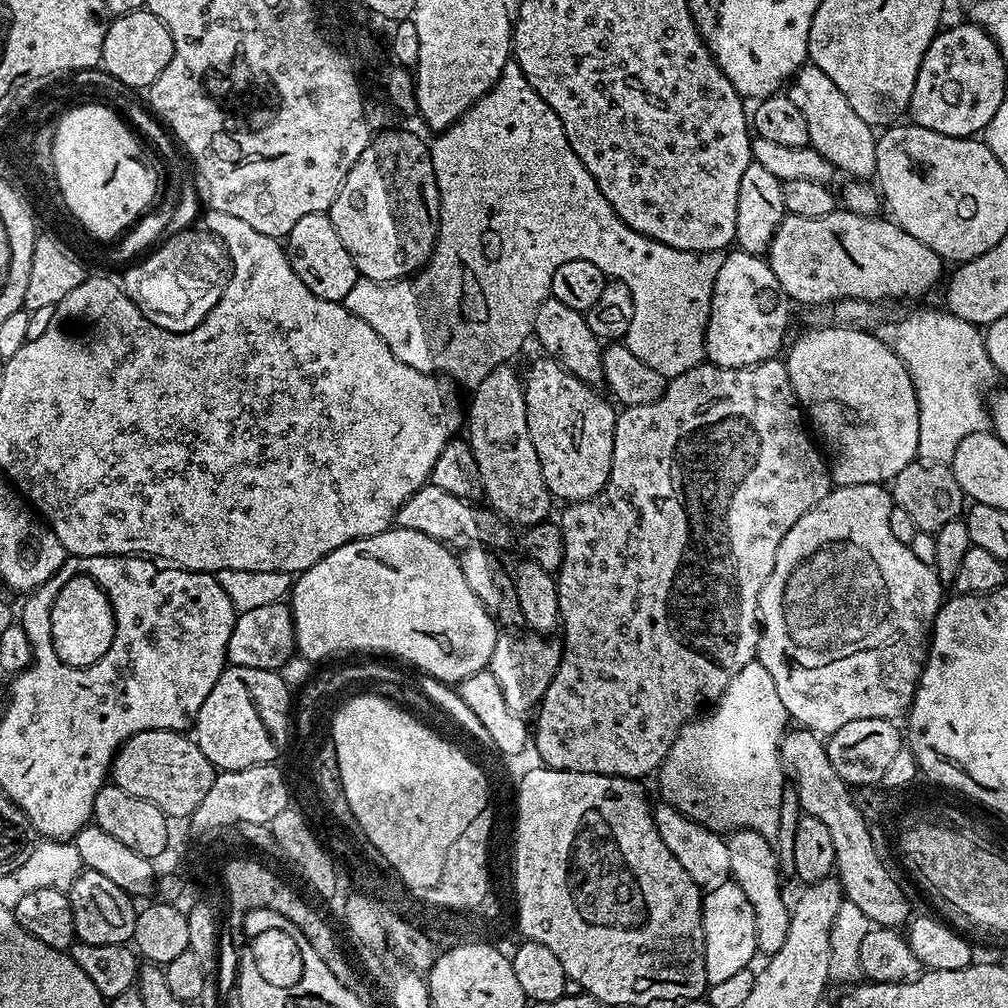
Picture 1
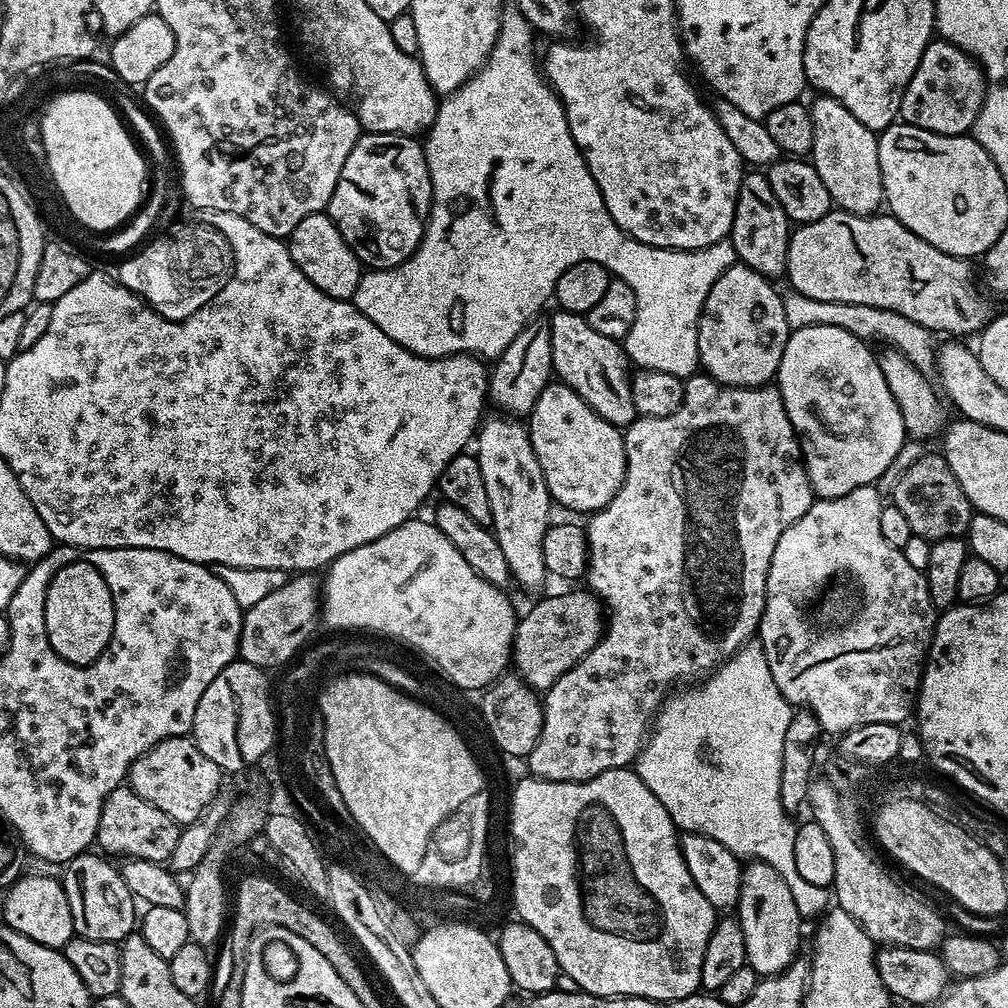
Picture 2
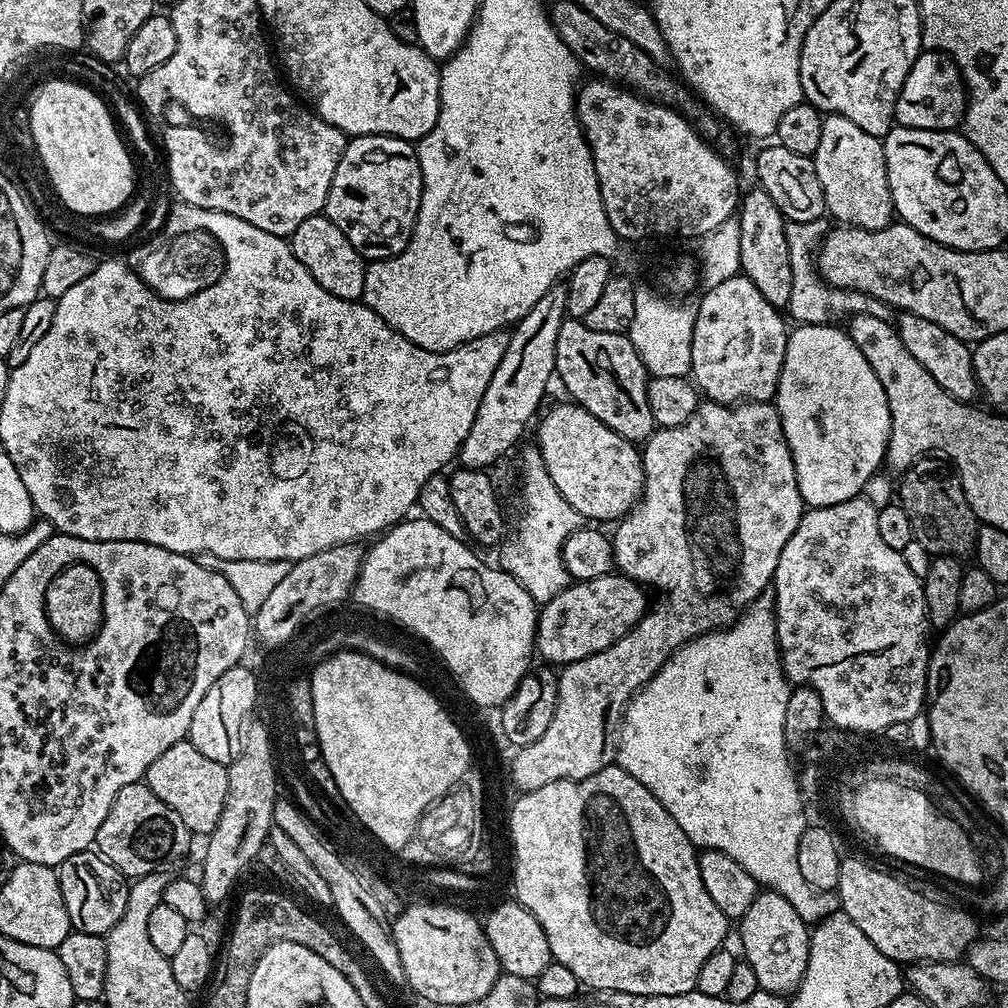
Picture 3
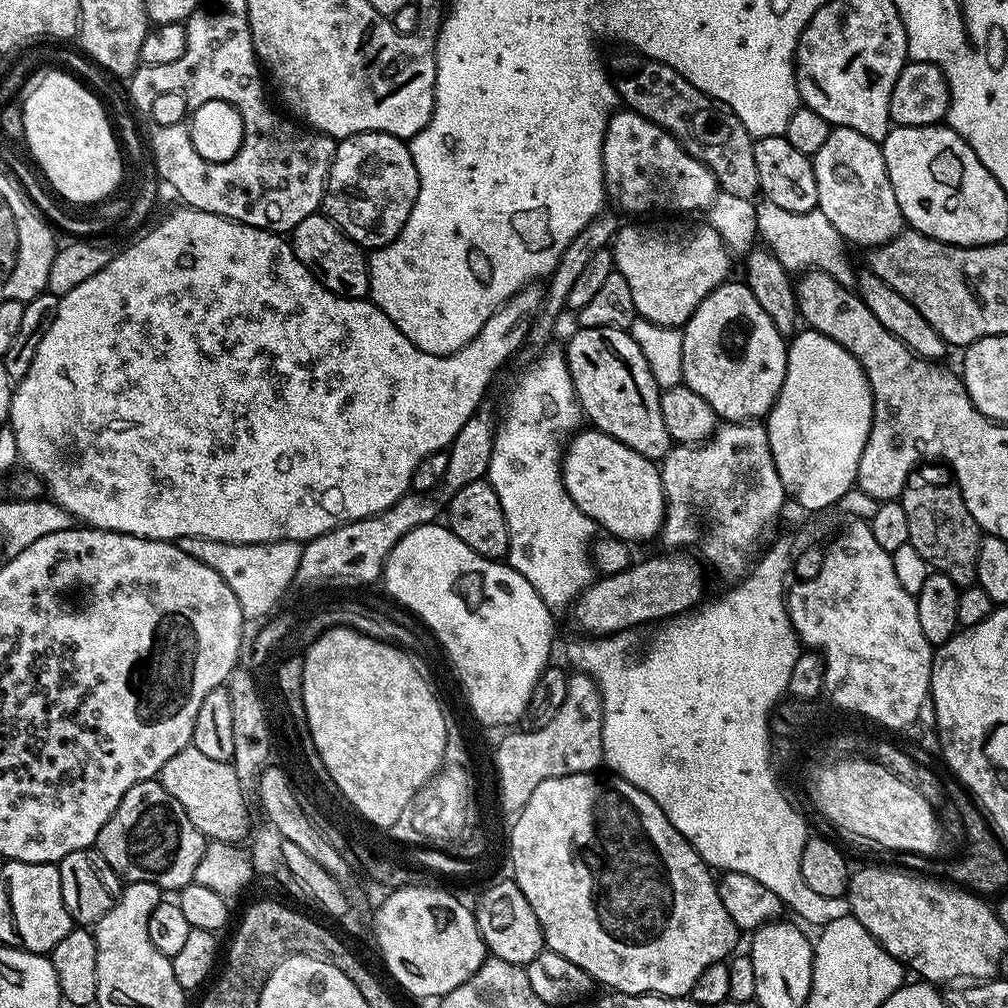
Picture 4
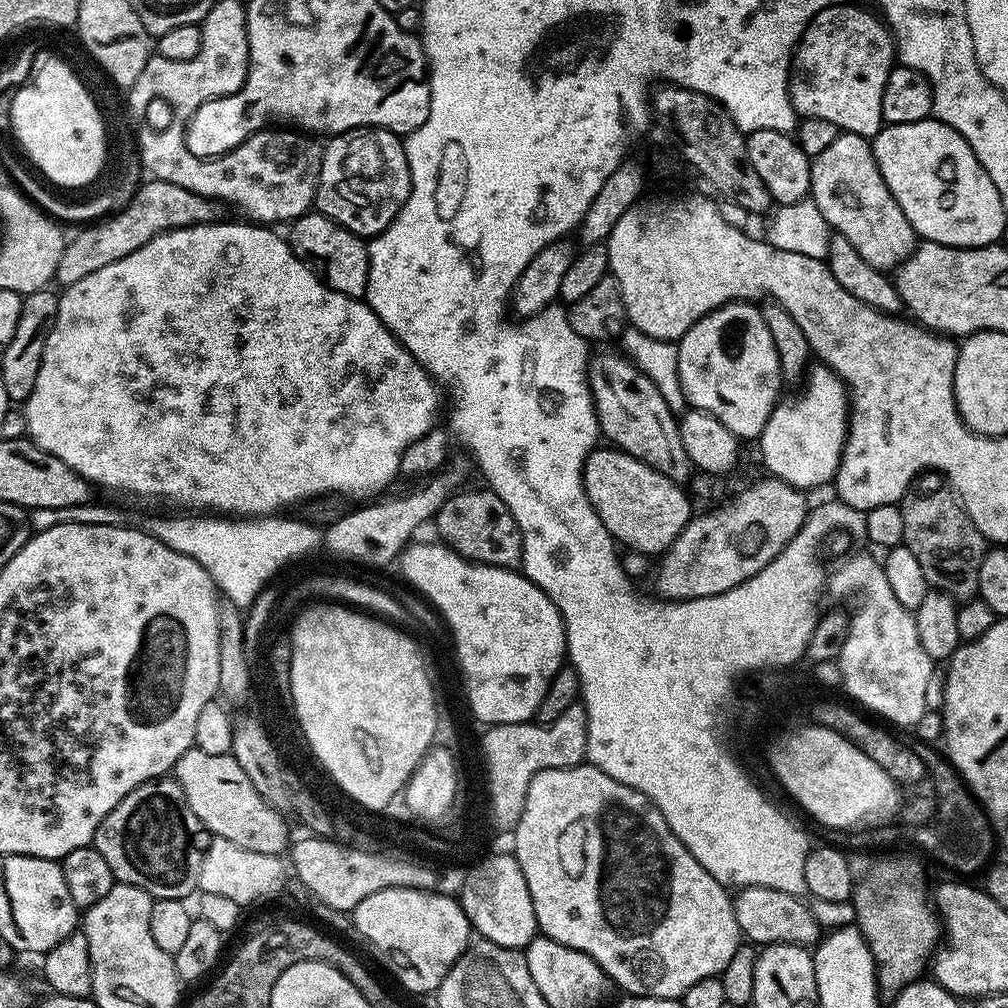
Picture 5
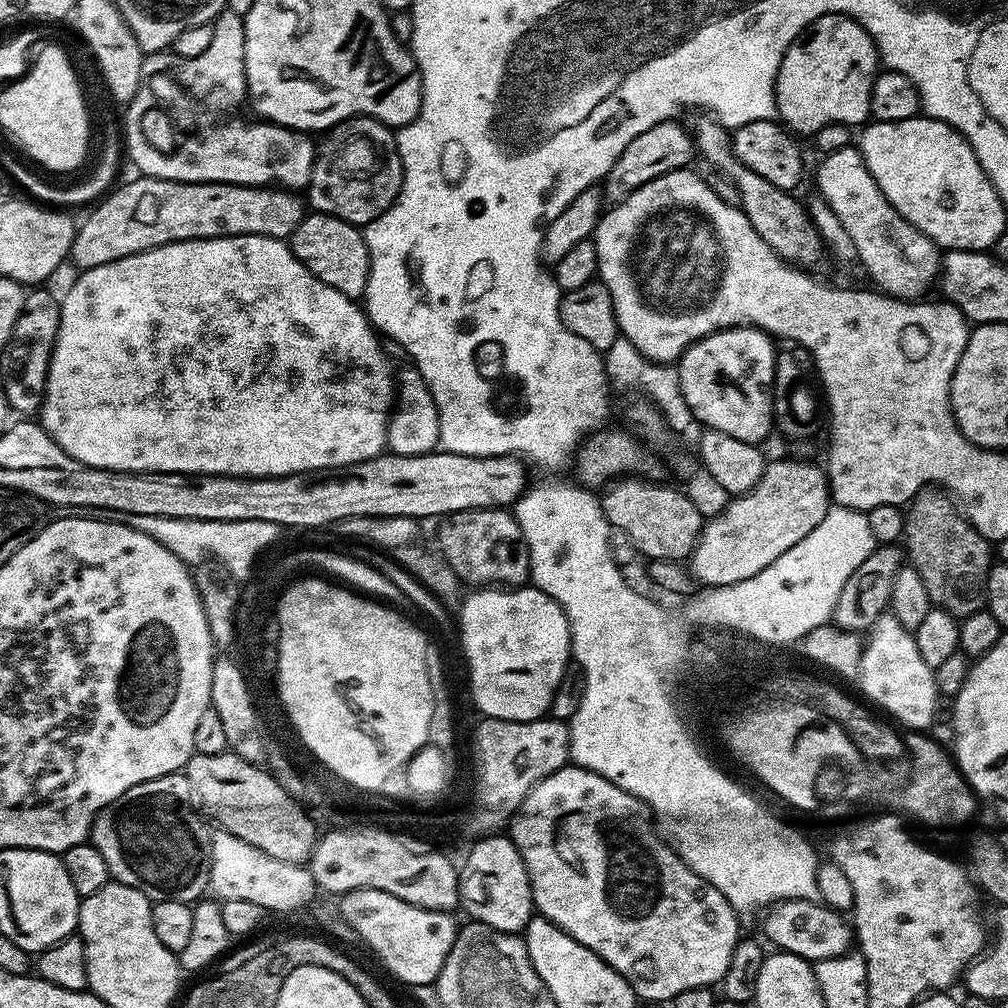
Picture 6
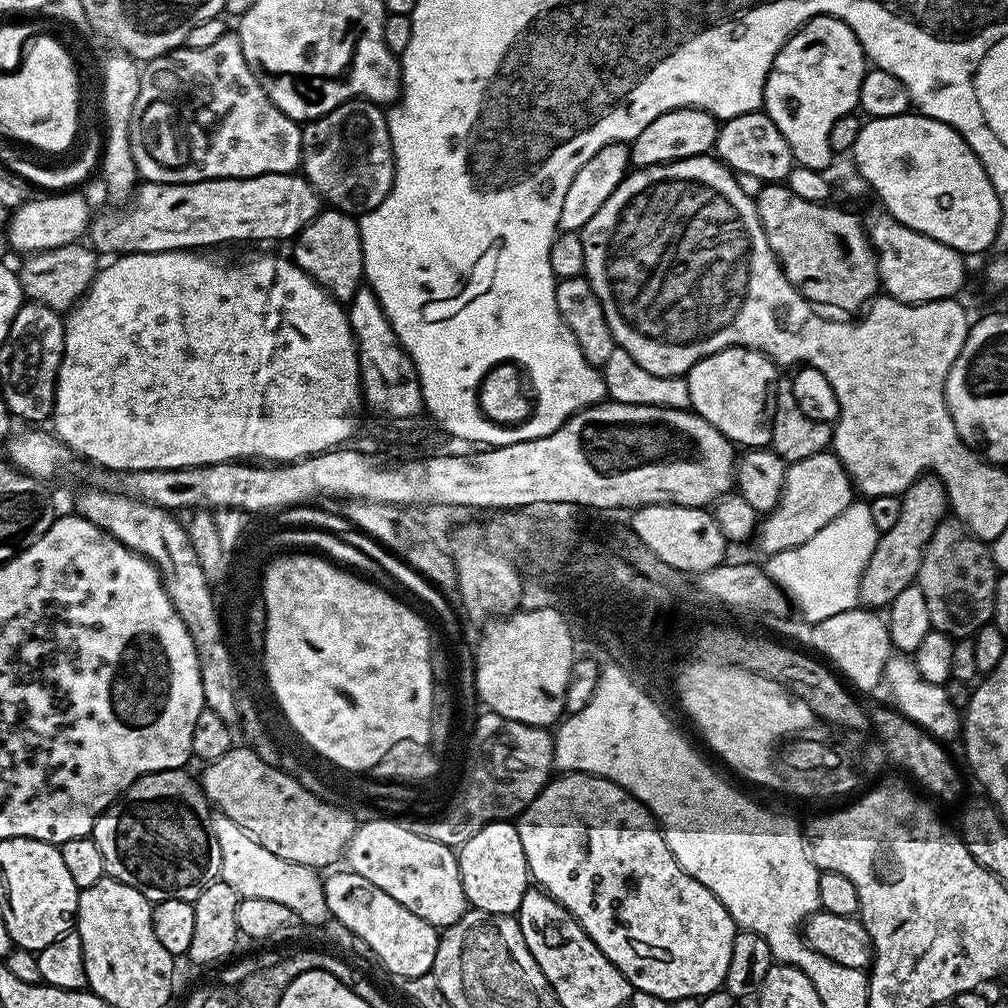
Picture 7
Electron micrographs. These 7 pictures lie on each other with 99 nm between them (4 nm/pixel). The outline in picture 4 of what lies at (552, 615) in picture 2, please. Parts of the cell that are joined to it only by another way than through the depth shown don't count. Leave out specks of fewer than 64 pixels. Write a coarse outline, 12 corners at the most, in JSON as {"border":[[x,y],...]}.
{"border":[[684,550],[601,575],[571,609],[607,638],[701,603],[701,561]]}

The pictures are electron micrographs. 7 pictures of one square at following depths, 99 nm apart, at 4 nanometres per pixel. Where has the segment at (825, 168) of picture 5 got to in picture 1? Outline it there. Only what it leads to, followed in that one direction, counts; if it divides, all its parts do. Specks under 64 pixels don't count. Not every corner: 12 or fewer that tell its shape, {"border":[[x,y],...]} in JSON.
{"border":[[816,64],[786,95],[837,173],[875,177],[877,133]]}

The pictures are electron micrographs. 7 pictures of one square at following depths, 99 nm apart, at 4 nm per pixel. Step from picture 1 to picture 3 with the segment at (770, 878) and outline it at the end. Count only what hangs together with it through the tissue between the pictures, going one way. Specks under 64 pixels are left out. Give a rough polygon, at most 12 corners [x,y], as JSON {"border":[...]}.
{"border":[[757,891],[738,921],[761,989],[787,997],[807,970],[810,928]]}

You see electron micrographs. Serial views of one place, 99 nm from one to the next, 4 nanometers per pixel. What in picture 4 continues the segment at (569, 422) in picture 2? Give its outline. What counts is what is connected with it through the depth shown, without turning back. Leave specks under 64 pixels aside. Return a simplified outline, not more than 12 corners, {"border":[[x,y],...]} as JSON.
{"border":[[602,431],[564,449],[570,498],[609,537],[657,539],[657,461]]}

